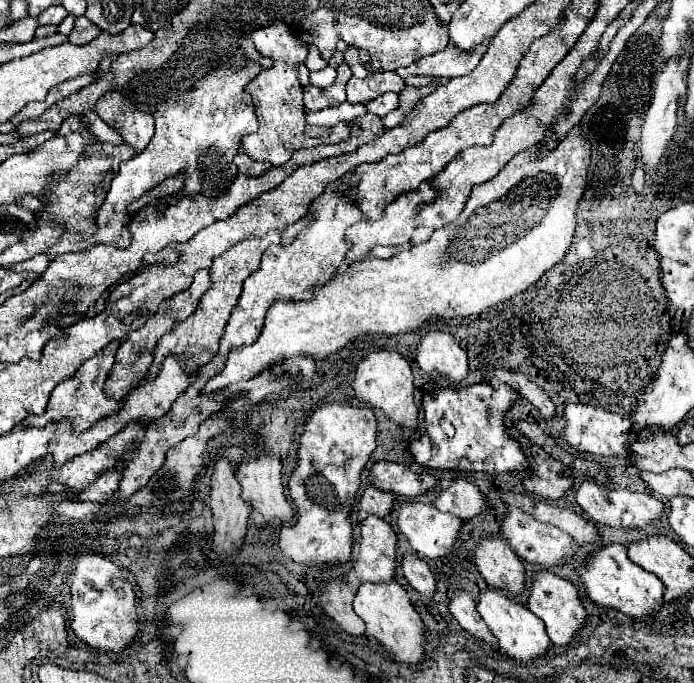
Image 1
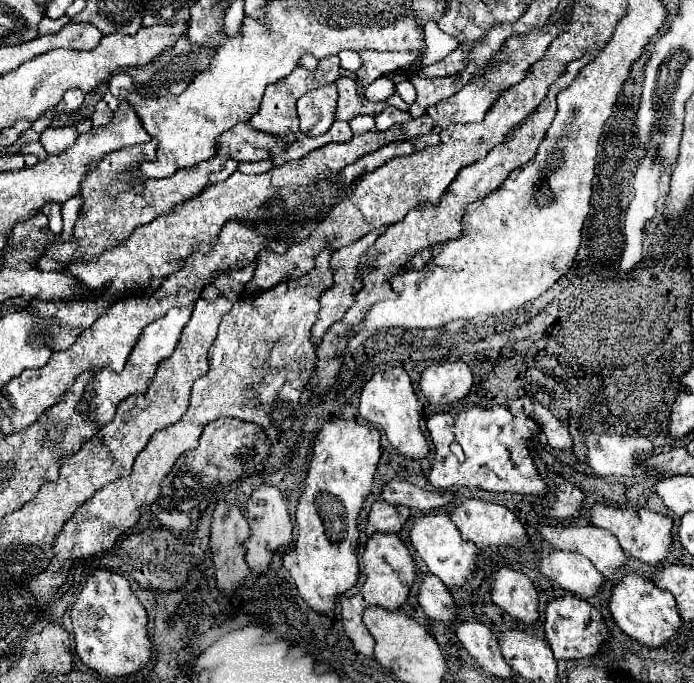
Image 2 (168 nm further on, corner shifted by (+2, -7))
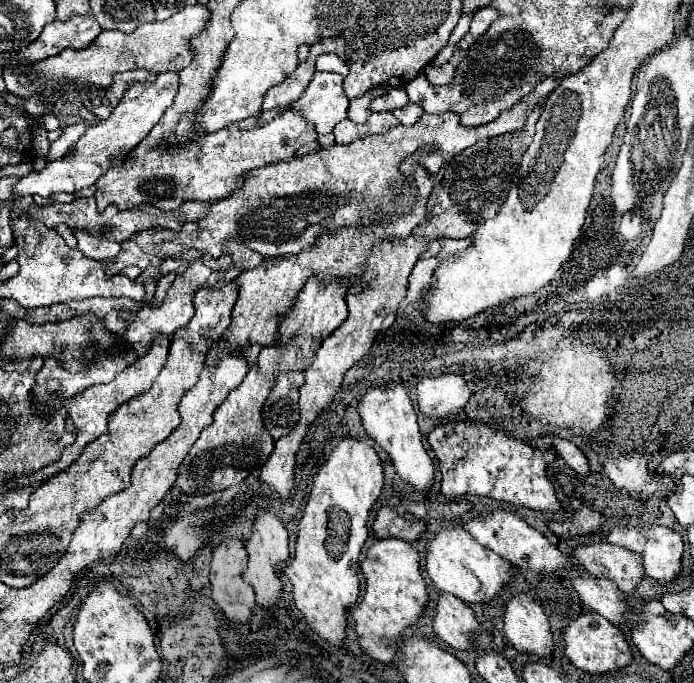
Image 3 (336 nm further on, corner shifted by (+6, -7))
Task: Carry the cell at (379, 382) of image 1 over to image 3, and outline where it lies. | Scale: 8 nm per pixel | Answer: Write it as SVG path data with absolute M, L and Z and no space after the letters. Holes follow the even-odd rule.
M396 382L378 386L378 388L370 388L358 404L358 414L362 418L362 426L364 426L366 434L372 440L376 440L376 444L382 446L388 452L388 456L392 458L392 464L394 464L396 472L400 474L400 478L410 482L420 492L428 490L434 480L434 462L428 456L426 448L422 446L416 412L414 412L414 406L412 406L412 400L410 400L406 388Z

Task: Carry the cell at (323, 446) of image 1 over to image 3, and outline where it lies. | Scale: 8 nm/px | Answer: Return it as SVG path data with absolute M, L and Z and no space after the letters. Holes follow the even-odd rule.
M340 438L336 448L330 452L328 460L320 466L318 474L314 476L312 492L306 502L302 520L298 524L298 538L296 538L296 554L294 560L284 568L284 574L290 578L292 594L296 608L306 616L310 628L318 632L324 640L330 644L342 646L344 630L346 630L346 606L352 604L360 594L360 580L358 580L358 556L362 552L362 546L368 538L368 514L376 498L380 496L384 486L382 476L382 462L376 454L376 450L358 438Z

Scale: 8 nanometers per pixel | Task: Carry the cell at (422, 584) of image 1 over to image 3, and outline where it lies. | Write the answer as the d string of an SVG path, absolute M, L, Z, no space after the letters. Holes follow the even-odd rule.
M438 592L436 616L434 616L434 632L452 648L468 650L470 638L478 632L480 624L468 604L460 598Z

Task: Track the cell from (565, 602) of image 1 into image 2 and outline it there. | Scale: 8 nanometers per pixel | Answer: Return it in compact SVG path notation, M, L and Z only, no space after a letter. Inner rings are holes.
M566 596L566 598L548 602L544 632L556 660L592 658L602 650L602 644L610 640L610 630L602 614L594 606L590 606L586 600L580 600L576 596Z

